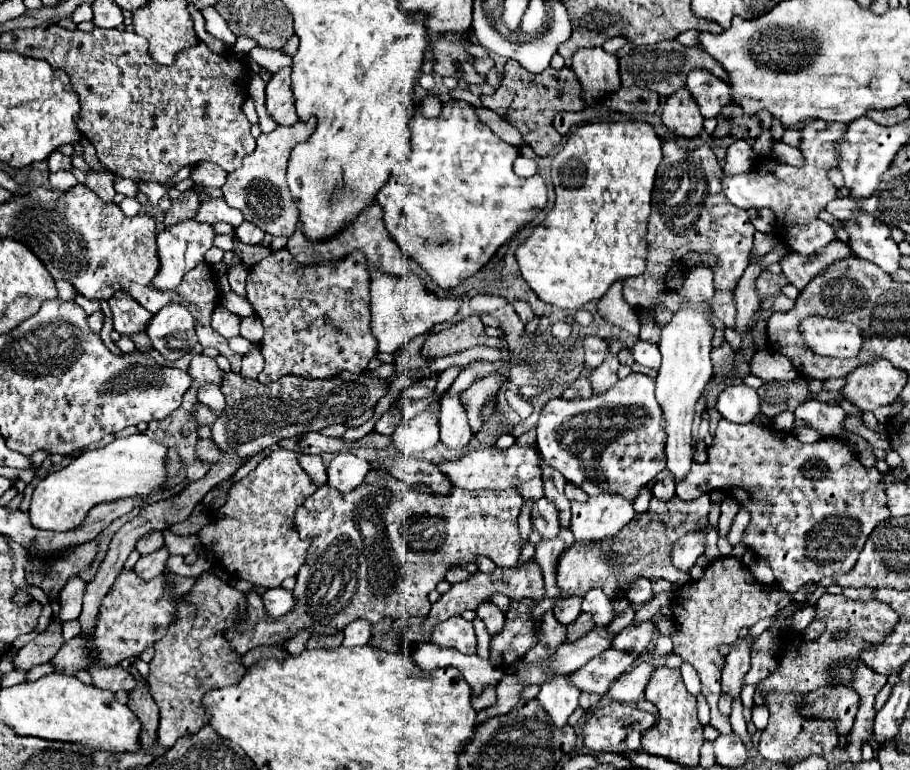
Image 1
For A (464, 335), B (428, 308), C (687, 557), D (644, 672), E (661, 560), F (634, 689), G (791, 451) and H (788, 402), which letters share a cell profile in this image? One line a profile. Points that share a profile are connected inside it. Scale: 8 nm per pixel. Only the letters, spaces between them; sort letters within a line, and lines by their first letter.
A
B
C
D F
E
G
H

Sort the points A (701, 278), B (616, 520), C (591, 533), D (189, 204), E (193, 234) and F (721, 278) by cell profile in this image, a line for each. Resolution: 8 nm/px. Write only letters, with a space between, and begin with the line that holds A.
A
B C
D
E
F

